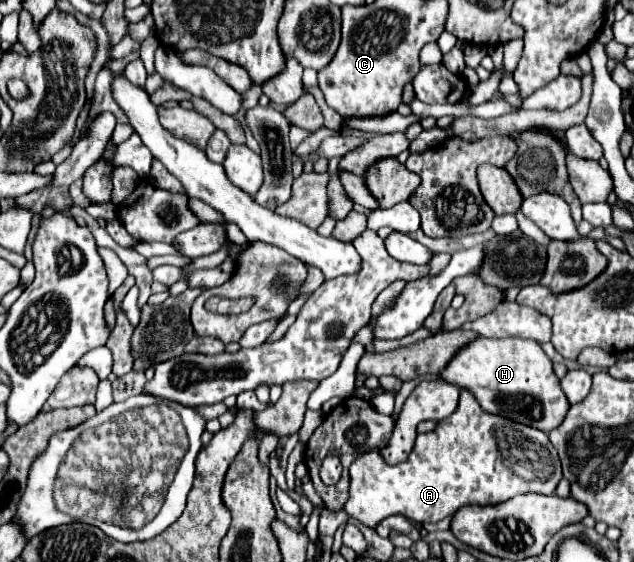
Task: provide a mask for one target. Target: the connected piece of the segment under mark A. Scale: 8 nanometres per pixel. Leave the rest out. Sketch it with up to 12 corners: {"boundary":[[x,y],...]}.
{"boundary":[[468,391],[406,461],[350,465],[344,511],[404,513],[552,495],[544,431],[484,413]]}

